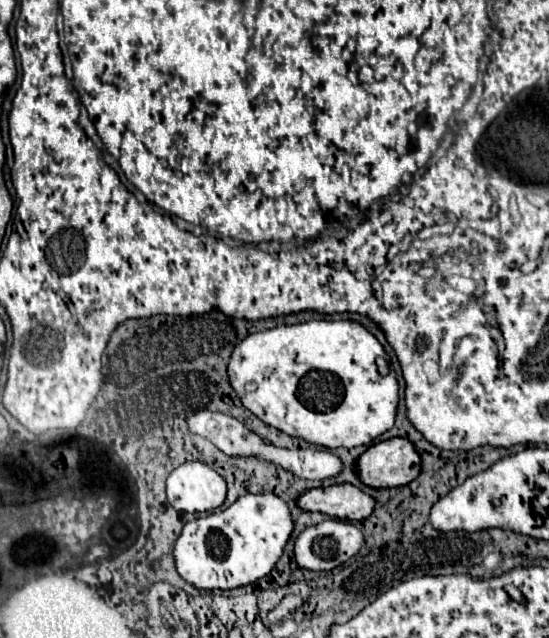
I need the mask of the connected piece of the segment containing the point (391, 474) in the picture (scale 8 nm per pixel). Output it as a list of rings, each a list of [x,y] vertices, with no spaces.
[[[392,438],[370,446],[356,468],[368,486],[394,488],[410,484],[420,474],[422,460],[408,438]]]

